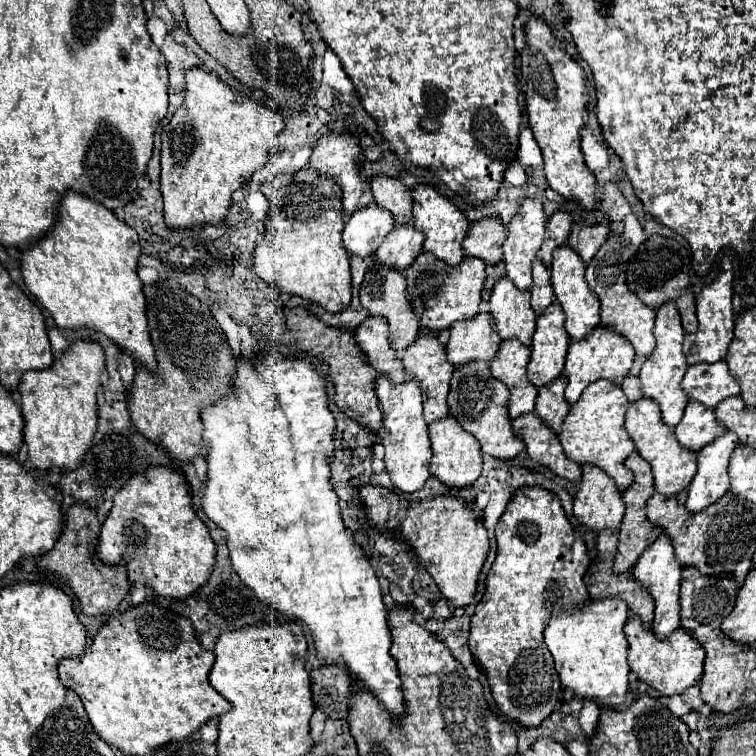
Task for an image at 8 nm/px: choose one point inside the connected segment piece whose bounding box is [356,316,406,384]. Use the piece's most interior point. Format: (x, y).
(372, 335)

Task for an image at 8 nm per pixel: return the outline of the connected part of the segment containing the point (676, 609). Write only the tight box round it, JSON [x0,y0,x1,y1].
[634,534,682,638]

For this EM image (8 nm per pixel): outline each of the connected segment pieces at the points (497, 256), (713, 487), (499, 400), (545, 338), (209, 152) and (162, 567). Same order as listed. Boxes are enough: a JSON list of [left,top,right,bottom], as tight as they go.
[[462,216,506,264],[688,430,736,512],[448,362,524,460],[528,300,570,386],[162,68,284,228],[98,466,216,600]]

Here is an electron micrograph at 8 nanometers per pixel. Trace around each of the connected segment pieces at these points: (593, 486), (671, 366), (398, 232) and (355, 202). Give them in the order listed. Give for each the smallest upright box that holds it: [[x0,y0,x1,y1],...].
[[574,464,624,530],[640,302,688,426],[376,224,424,270],[310,132,374,214]]

